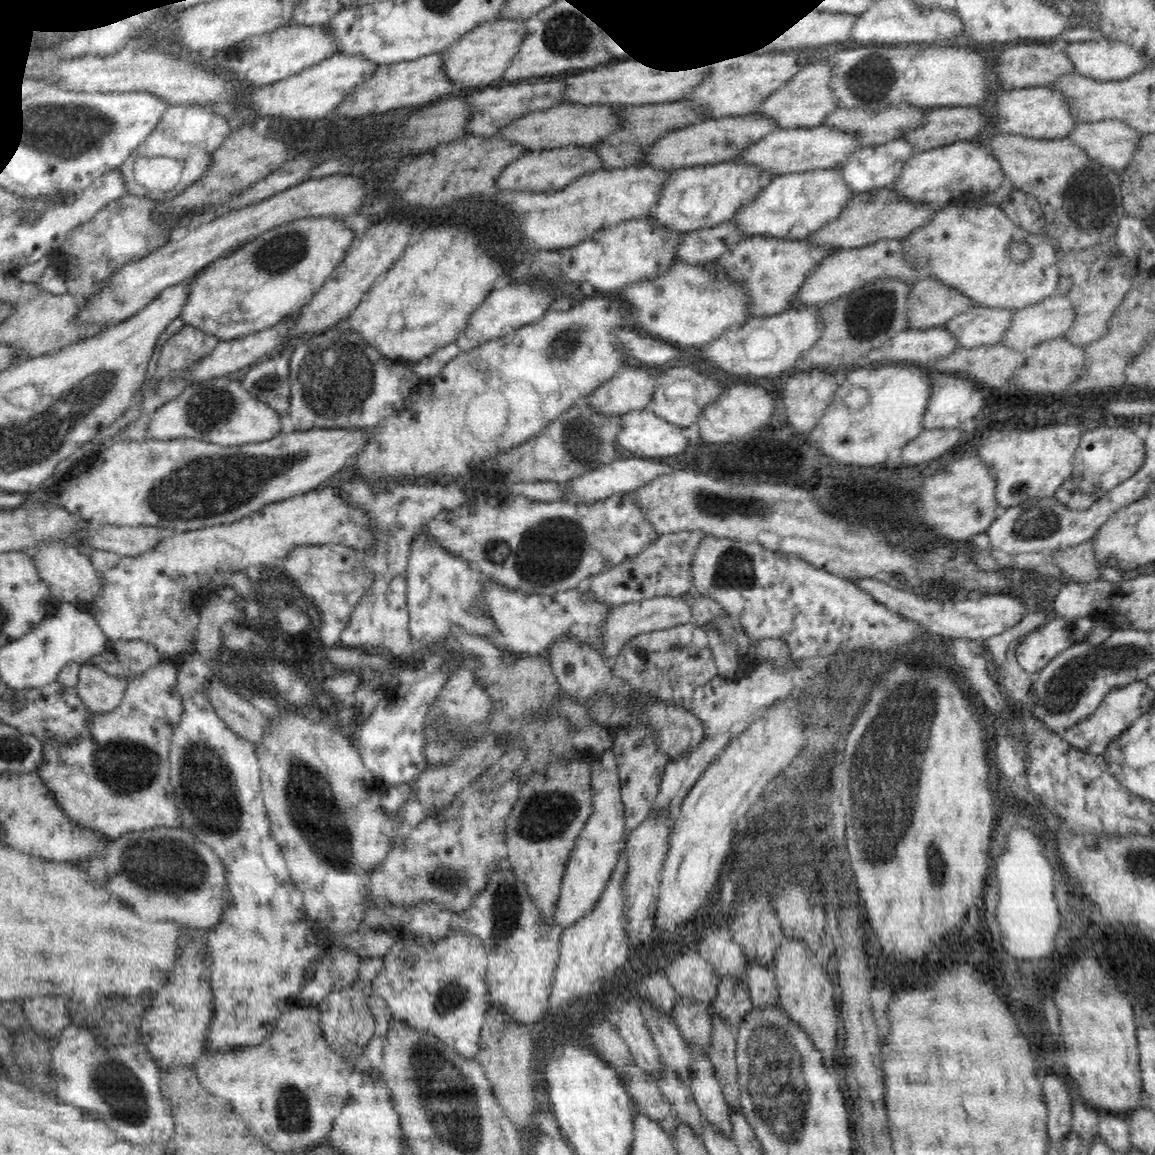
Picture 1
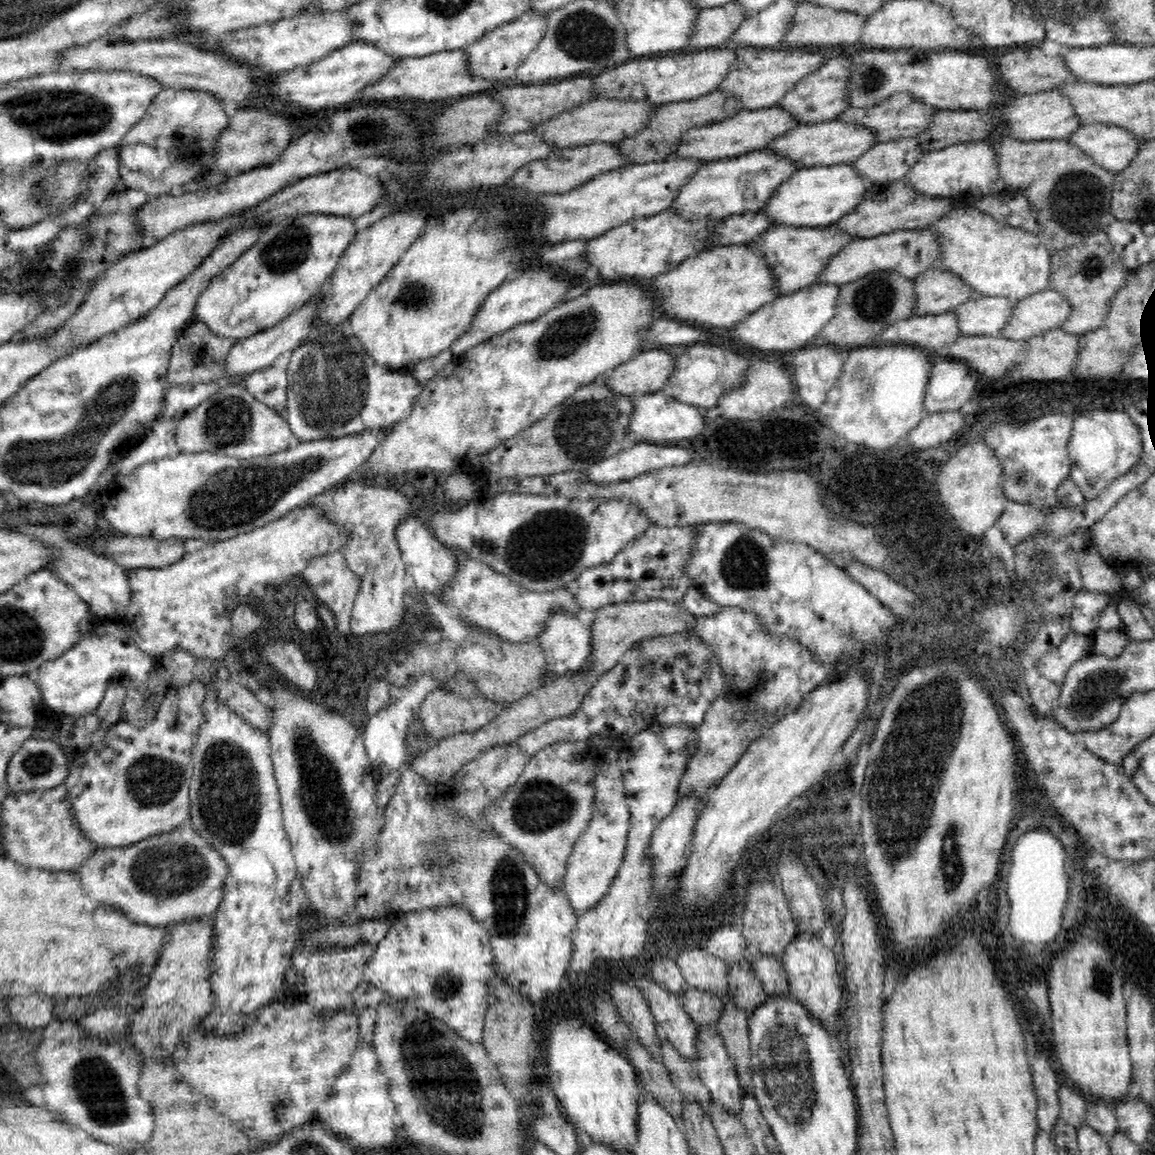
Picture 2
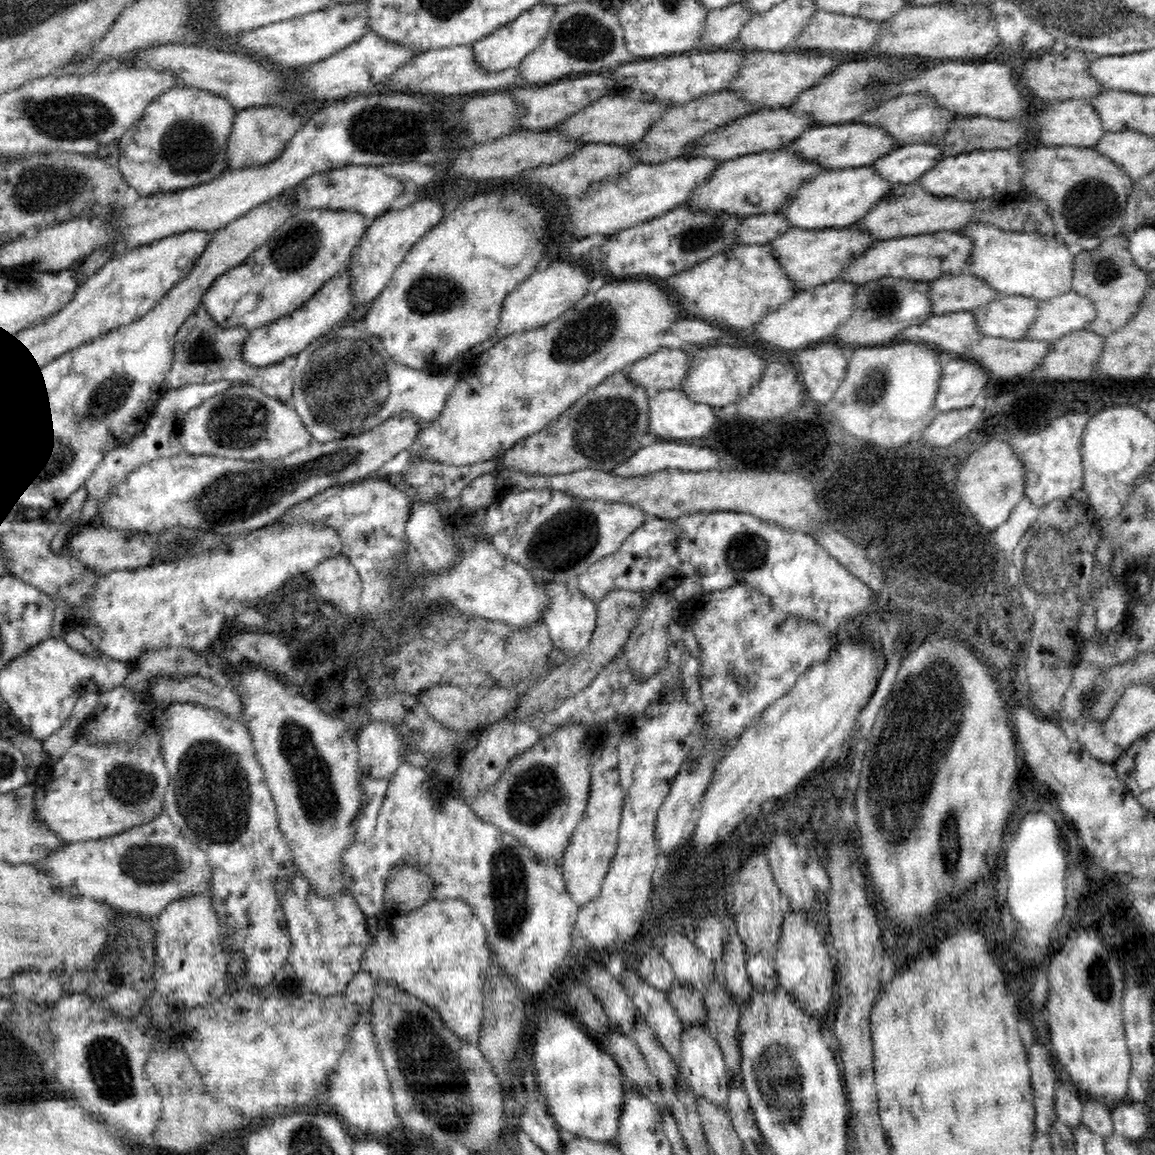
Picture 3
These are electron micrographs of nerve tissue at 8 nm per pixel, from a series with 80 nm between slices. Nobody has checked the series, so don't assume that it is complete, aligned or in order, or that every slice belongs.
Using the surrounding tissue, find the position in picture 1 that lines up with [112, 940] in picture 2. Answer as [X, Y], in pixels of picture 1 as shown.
[112, 935]

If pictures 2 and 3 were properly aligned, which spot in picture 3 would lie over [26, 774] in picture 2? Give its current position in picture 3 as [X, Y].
[0, 775]

